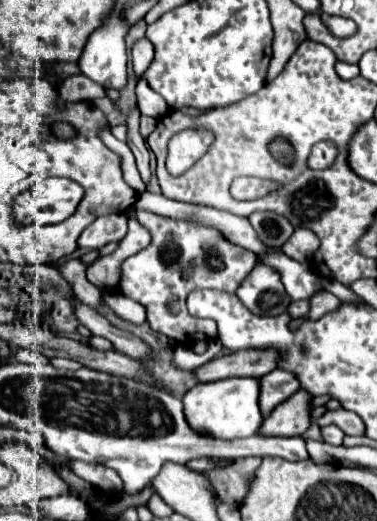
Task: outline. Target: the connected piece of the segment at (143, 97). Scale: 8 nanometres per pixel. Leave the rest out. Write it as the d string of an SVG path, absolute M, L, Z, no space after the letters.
M143 78L139 79L135 93L141 115L159 119L167 113L165 100L151 89Z

